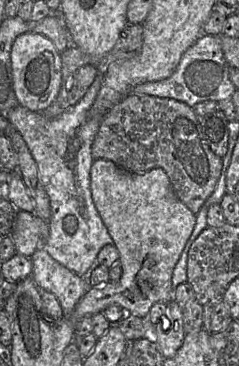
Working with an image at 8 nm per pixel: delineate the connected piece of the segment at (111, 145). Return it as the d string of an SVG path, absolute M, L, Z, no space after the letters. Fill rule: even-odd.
M133 93L106 113L92 142L91 153L94 160L108 159L134 173L162 168L177 197L194 214L213 193L223 168L223 157L209 145L192 107L173 98Z

